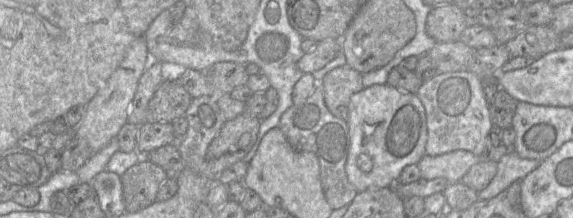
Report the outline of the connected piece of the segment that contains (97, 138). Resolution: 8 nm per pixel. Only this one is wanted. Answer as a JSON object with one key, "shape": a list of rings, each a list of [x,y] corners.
{"shape":[[[139,37],[132,41],[119,66],[86,105],[82,121],[75,129],[71,130],[75,138],[86,142],[92,153],[97,153],[106,147],[127,122],[129,108],[135,95],[139,79],[150,62],[151,57],[144,37]]]}

